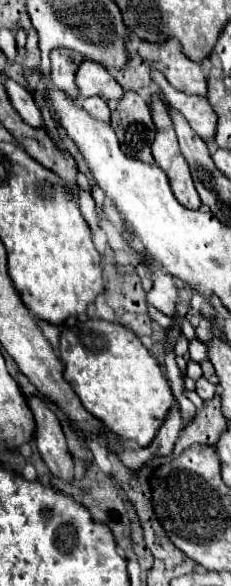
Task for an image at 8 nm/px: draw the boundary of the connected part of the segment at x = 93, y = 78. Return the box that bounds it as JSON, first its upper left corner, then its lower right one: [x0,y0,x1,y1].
[76,60,124,100]

